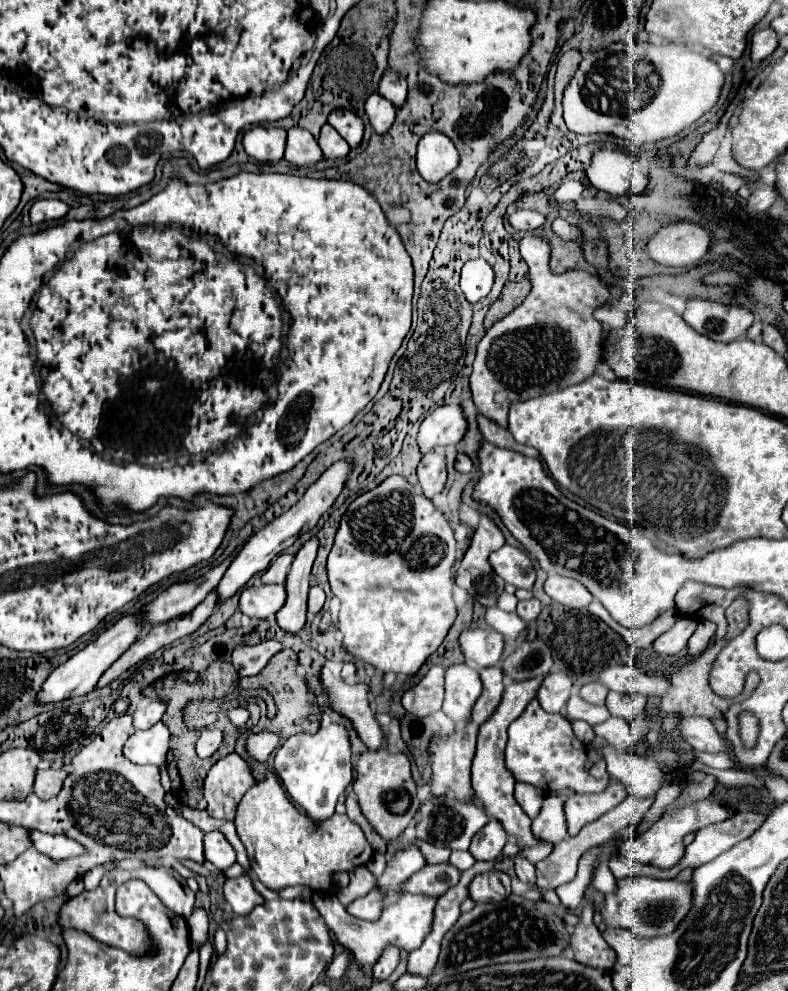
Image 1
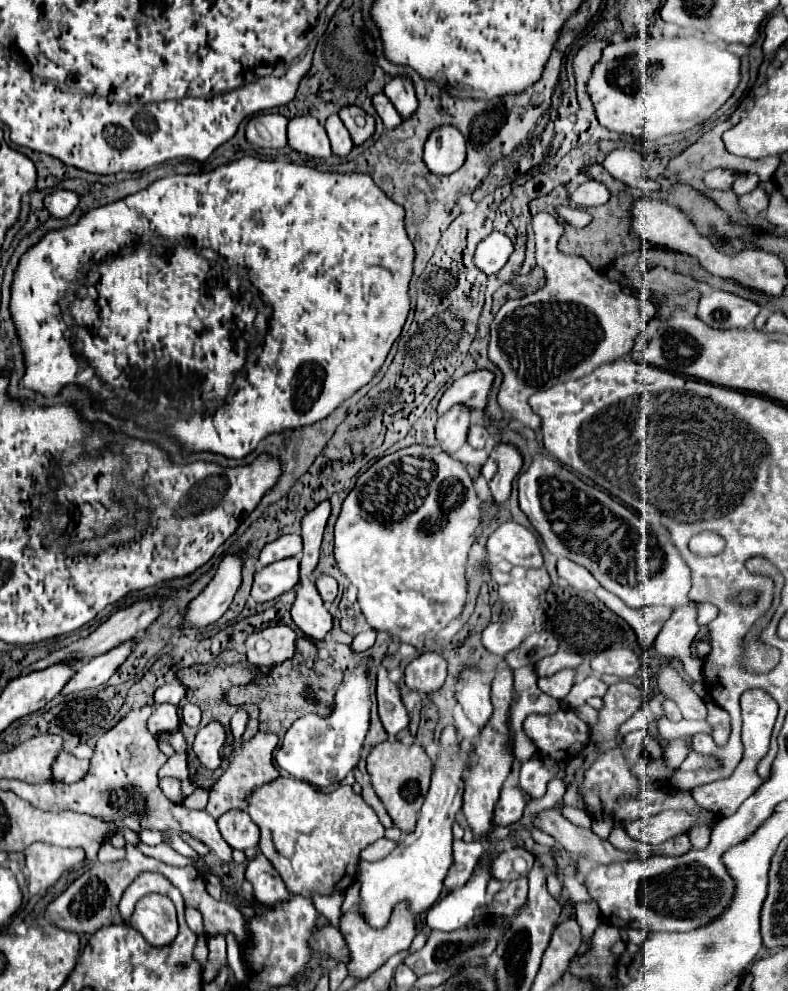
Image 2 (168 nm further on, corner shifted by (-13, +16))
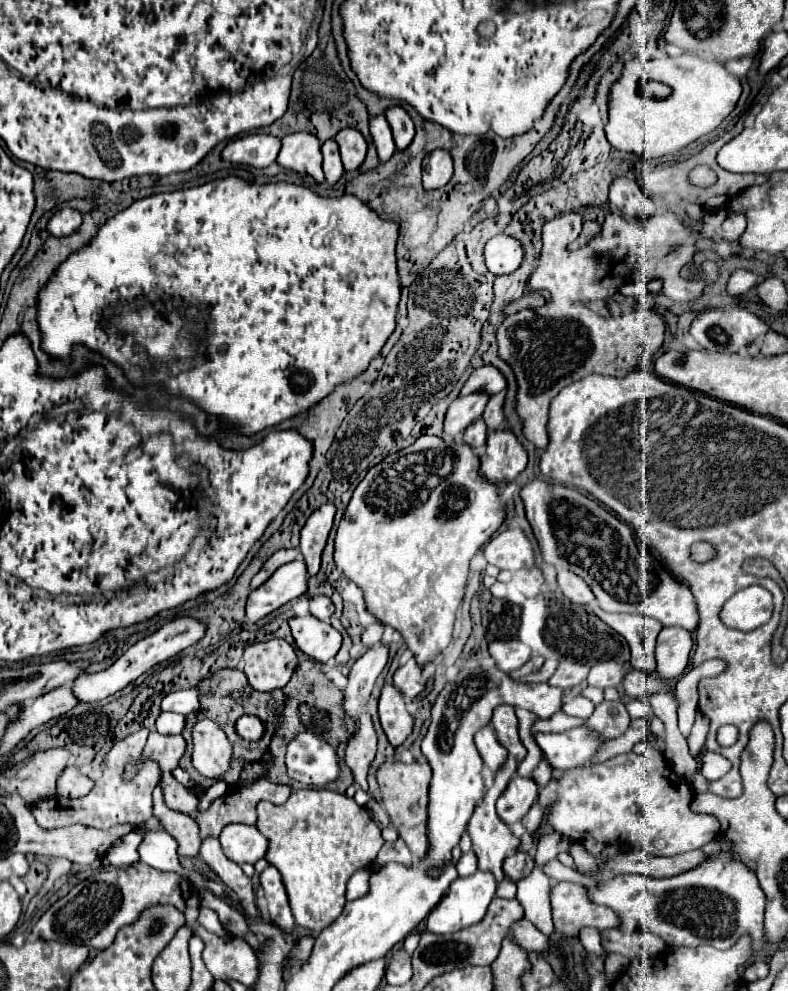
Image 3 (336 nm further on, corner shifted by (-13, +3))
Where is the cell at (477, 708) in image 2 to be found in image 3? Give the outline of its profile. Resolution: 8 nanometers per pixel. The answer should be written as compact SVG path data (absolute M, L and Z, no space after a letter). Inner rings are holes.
M485 725L485 727L481 727L481 729L475 733L475 745L477 745L483 761L491 767L491 771L497 771L497 769L503 765L507 753L505 753L505 749L499 745L499 741L497 741L495 731L493 731L491 725Z

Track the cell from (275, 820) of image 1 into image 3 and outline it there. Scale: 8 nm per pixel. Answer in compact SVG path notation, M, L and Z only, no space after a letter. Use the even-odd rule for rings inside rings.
M299 789L293 791L291 797L283 805L273 805L269 801L261 801L257 805L257 829L269 841L265 859L273 865L283 879L283 885L289 895L291 913L297 925L319 933L329 927L345 907L345 885L349 877L375 861L379 849L383 847L381 829L373 823L365 807L359 807L351 797L339 795L325 789Z

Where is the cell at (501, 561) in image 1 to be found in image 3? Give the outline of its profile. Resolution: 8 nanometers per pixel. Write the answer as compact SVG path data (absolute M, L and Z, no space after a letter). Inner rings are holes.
M507 529L495 535L485 547L485 557L491 565L507 571L531 569L535 565L533 547L521 529Z

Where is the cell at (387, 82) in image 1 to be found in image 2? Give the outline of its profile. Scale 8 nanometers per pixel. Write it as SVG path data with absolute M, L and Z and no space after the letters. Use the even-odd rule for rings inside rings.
M391 78L385 84L385 96L391 100L391 104L395 106L395 110L401 114L401 118L409 118L413 116L413 112L417 110L417 98L415 98L415 90L409 78Z

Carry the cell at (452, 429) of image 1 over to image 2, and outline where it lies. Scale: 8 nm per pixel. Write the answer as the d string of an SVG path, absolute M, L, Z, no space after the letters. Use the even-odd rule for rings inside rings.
M473 370L451 384L451 388L441 396L437 412L445 414L453 404L467 404L471 410L483 410L495 374L491 370Z

